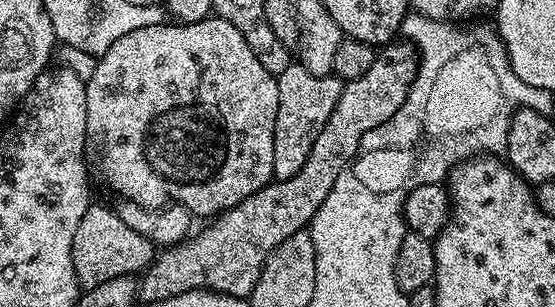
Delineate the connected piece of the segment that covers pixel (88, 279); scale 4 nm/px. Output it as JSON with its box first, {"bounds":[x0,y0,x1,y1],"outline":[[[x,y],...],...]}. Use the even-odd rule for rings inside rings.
{"bounds":[71,202,155,289],"outline":[[[97,202],[90,203],[89,209],[79,218],[71,242],[71,262],[75,278],[82,289],[94,288],[102,282],[120,276],[137,276],[145,271],[155,255],[155,245],[143,234],[137,234],[117,216],[112,207],[100,208]]]}

